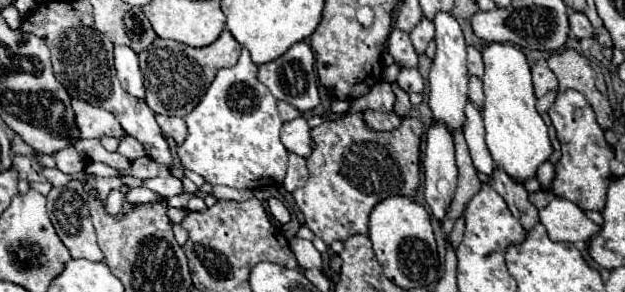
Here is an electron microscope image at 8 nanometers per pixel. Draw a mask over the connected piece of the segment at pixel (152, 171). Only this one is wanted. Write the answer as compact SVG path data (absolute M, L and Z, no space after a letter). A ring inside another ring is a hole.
M147 156L141 157L133 162L131 168L128 170L119 170L119 175L129 175L134 176L139 179L152 179L157 176L161 176L168 172L168 177L170 176L170 171L153 160L149 159Z

